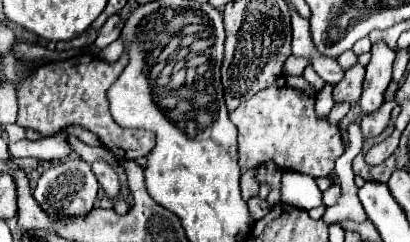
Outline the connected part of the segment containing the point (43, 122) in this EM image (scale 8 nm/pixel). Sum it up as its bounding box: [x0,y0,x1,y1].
[18,52,154,160]

